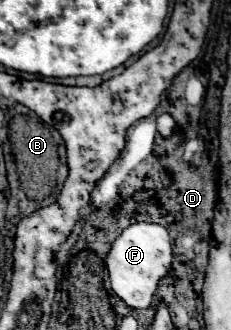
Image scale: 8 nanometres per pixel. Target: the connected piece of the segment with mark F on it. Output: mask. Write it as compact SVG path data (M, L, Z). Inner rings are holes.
M132 223L112 243L106 257L112 291L132 309L146 309L152 305L158 289L158 279L166 275L172 261L172 245L168 231L156 223Z

